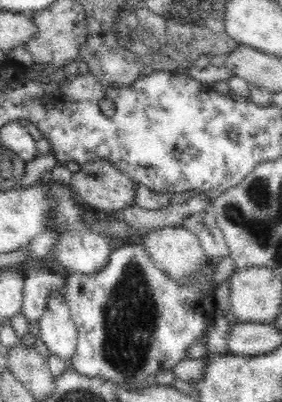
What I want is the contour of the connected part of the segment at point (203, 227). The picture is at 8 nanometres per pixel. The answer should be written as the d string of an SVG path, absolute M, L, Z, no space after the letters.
M210 210L191 214L183 220L183 225L200 237L207 258L220 260L232 256L232 249L228 246L225 234Z

